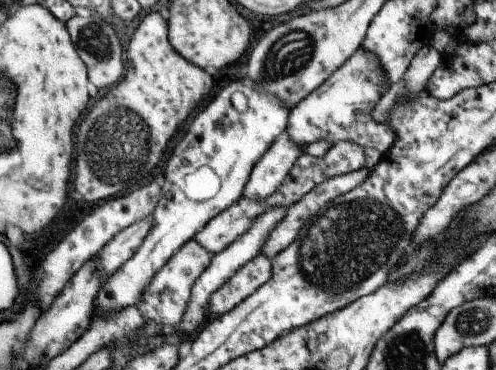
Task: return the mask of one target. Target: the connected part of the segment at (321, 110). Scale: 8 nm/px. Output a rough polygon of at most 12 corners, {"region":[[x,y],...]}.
{"region":[[358,48],[289,109],[299,148],[348,141],[384,156],[371,112],[389,86]]}

